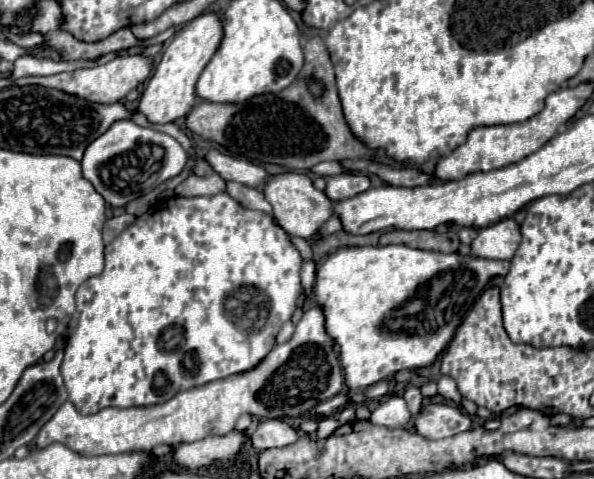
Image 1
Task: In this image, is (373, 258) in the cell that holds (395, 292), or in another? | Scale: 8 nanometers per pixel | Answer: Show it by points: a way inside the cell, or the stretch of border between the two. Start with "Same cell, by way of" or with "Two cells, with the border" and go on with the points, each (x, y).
Same cell, by way of (383, 259)

